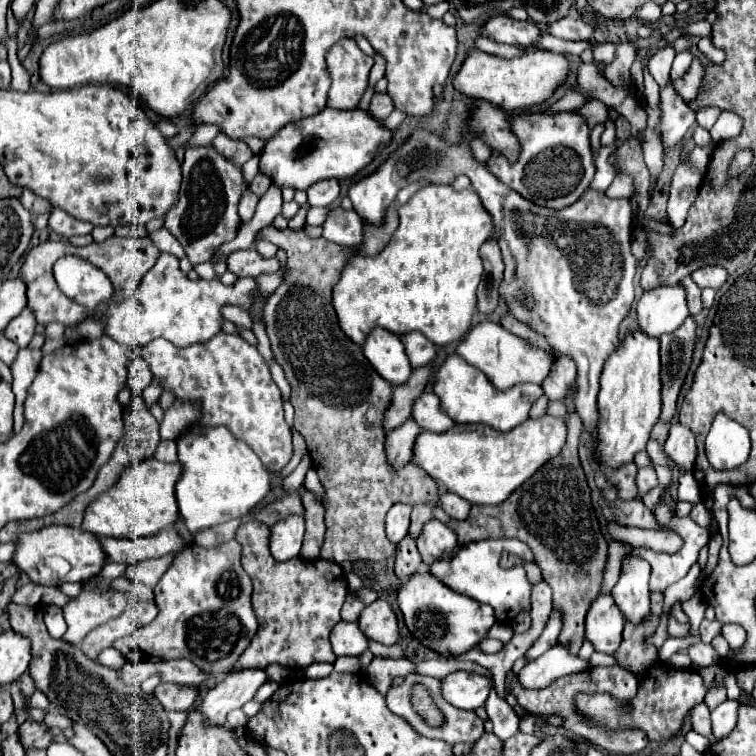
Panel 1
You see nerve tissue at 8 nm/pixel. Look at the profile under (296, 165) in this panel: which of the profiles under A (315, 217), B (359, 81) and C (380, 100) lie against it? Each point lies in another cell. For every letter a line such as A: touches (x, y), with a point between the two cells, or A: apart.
A: apart
B: touches (340, 108)
C: touches (374, 116)

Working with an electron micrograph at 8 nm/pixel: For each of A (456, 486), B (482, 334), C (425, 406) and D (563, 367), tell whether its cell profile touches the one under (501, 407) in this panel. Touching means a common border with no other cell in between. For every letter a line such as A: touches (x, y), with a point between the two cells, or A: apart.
A: touches (492, 426)
B: touches (489, 379)
C: touches (444, 408)
D: touches (542, 389)

